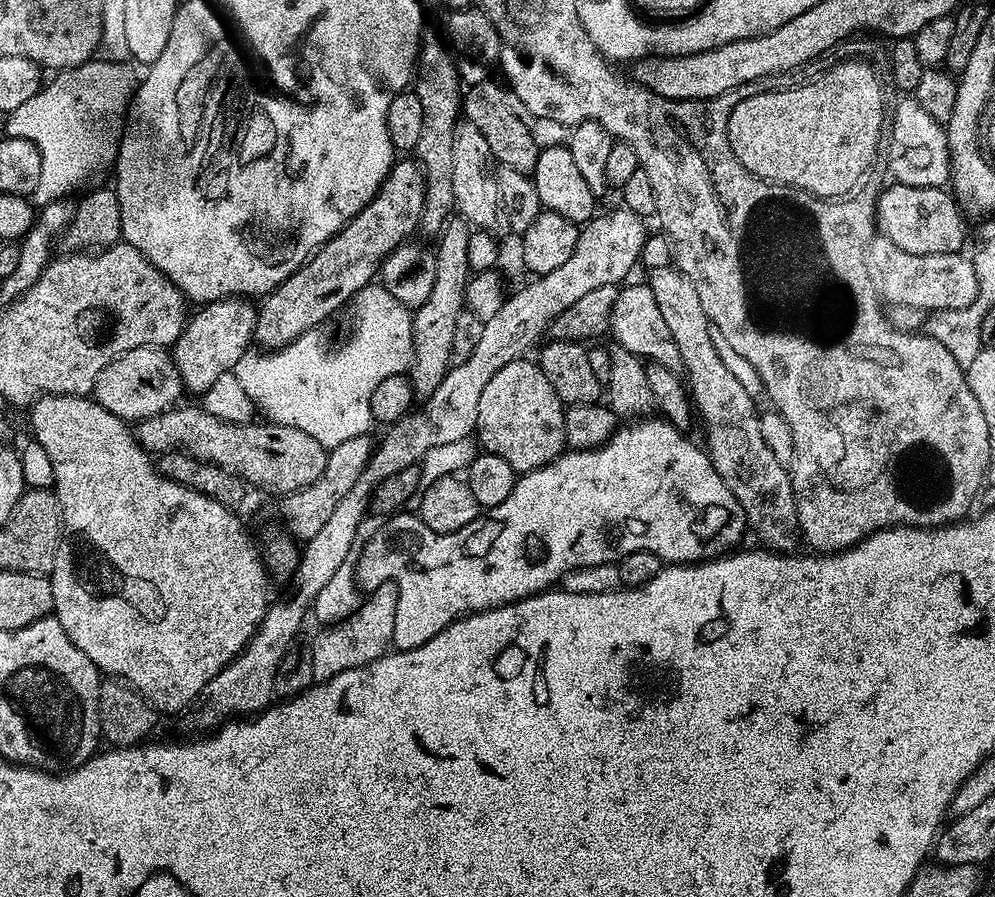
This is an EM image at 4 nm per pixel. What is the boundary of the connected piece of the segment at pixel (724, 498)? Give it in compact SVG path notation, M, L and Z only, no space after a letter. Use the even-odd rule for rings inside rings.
M640 418L629 428L617 427L612 437L608 439L603 448L591 448L590 450L565 451L563 454L551 460L546 466L535 468L533 472L523 473L517 479L514 490L510 490L510 498L502 502L502 506L494 506L487 509L470 526L462 526L462 530L450 534L438 534L422 522L419 515L408 513L408 510L401 511L391 518L385 519L384 524L376 533L369 535L364 541L364 548L361 550L360 560L356 566L357 581L372 580L373 585L394 582L400 587L398 598L398 610L394 622L393 645L397 649L407 650L422 646L422 642L430 642L434 634L438 634L446 626L450 626L461 616L470 616L473 612L484 612L488 608L497 608L503 604L513 604L527 596L536 596L540 592L547 592L553 586L559 585L560 579L575 568L586 566L598 566L599 564L614 564L620 561L626 554L634 554L634 550L650 550L650 554L658 554L661 562L668 564L698 564L702 560L714 560L717 556L725 555L737 547L736 544L743 538L748 528L748 519L734 494L730 494L730 486L722 478L718 478L718 470L714 470L712 460L707 451L700 448L692 440L687 440L685 433L676 428L663 418Z

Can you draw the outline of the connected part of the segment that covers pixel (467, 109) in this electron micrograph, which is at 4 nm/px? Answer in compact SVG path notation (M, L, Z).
M489 78L481 84L467 85L462 96L463 119L482 130L482 135L490 146L490 154L496 159L497 165L505 164L510 166L510 170L518 170L531 176L540 157L541 145L536 144L535 134L528 129L529 121L515 107L512 109L508 105L509 89L503 83L495 84L494 81L495 79Z

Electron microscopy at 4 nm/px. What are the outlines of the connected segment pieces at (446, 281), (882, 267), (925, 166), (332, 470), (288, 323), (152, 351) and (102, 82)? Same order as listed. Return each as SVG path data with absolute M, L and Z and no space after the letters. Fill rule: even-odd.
M449 219L437 240L440 241L434 244L438 262L438 267L434 269L434 290L424 305L415 309L412 317L414 354L410 379L413 393L420 398L434 394L438 386L442 386L442 378L446 378L448 369L453 365L454 329L458 323L458 314L466 310L468 281L474 275L469 257L470 228L463 219Z
M877 234L868 246L866 263L871 279L878 285L881 301L888 303L889 300L904 308L921 308L924 314L968 308L978 294L978 278L974 274L972 261L960 252L906 254L906 250Z
M900 98L896 104L896 113L890 116L890 131L886 136L886 152L888 148L888 168L892 171L891 179L897 184L905 184L906 186L918 186L919 188L944 188L949 183L952 174L952 154L948 150L948 134L945 125L934 122L934 118L930 118L930 114L926 114L926 110L922 110L922 106L918 106L918 102L914 98Z
M371 435L350 438L350 442L342 442L338 447L331 449L322 478L318 478L310 486L299 488L296 492L289 492L283 497L284 505L281 506L280 512L288 523L287 531L297 541L307 542L310 538L314 538L314 534L318 534L318 530L322 530L322 525L330 519L330 514L334 514L338 502L342 502L342 498L350 494L350 490L358 482L362 470L372 456L374 451L372 439Z
M400 158L392 165L388 177L382 182L378 194L349 224L334 238L330 238L321 248L313 252L310 259L298 269L286 282L277 284L275 290L263 297L258 308L256 318L255 343L261 344L261 349L275 350L285 348L290 342L294 342L302 334L319 329L323 320L328 320L344 303L351 301L367 285L377 279L380 267L385 258L399 244L405 243L412 231L420 228L422 210L426 202L426 182L424 181L424 169L412 158Z
M138 346L110 362L98 382L93 386L91 395L110 414L129 422L148 420L152 416L161 416L181 403L180 395L186 389L180 371L171 351L154 346Z
M93 58L86 64L76 68L66 68L55 73L52 81L45 83L34 98L29 98L18 106L18 110L7 113L8 136L26 138L38 146L42 154L42 174L38 178L38 186L34 193L37 205L43 206L71 197L71 192L83 182L87 176L92 176L100 167L111 169L120 152L120 138L130 112L134 95L134 80L127 63L115 64L109 60Z

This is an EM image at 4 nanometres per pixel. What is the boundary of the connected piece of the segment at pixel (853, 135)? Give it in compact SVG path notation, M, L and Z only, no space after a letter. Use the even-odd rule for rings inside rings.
M845 60L809 84L779 88L777 92L763 92L740 100L728 119L730 146L738 162L742 162L742 166L746 166L746 170L760 180L783 184L785 188L795 188L807 192L809 196L840 198L851 193L869 175L868 167L876 151L879 148L881 151L882 133L886 128L884 92L880 89L880 80L875 71L877 69L871 63Z

